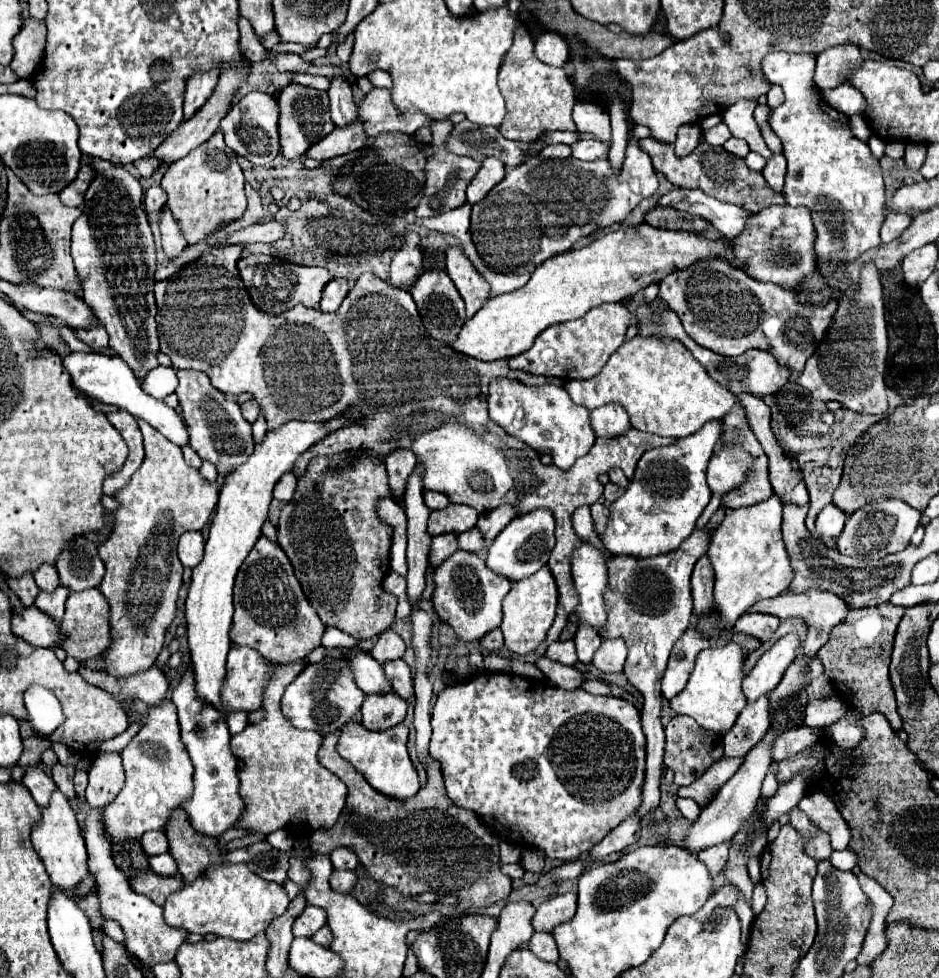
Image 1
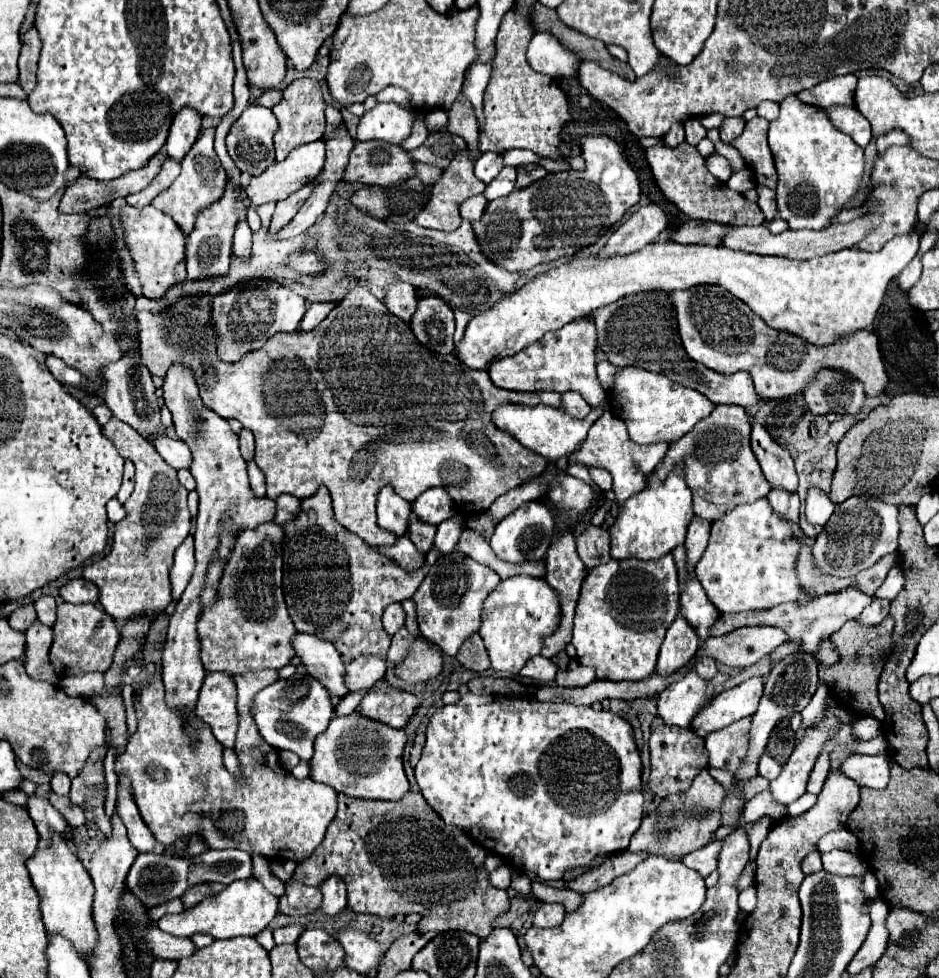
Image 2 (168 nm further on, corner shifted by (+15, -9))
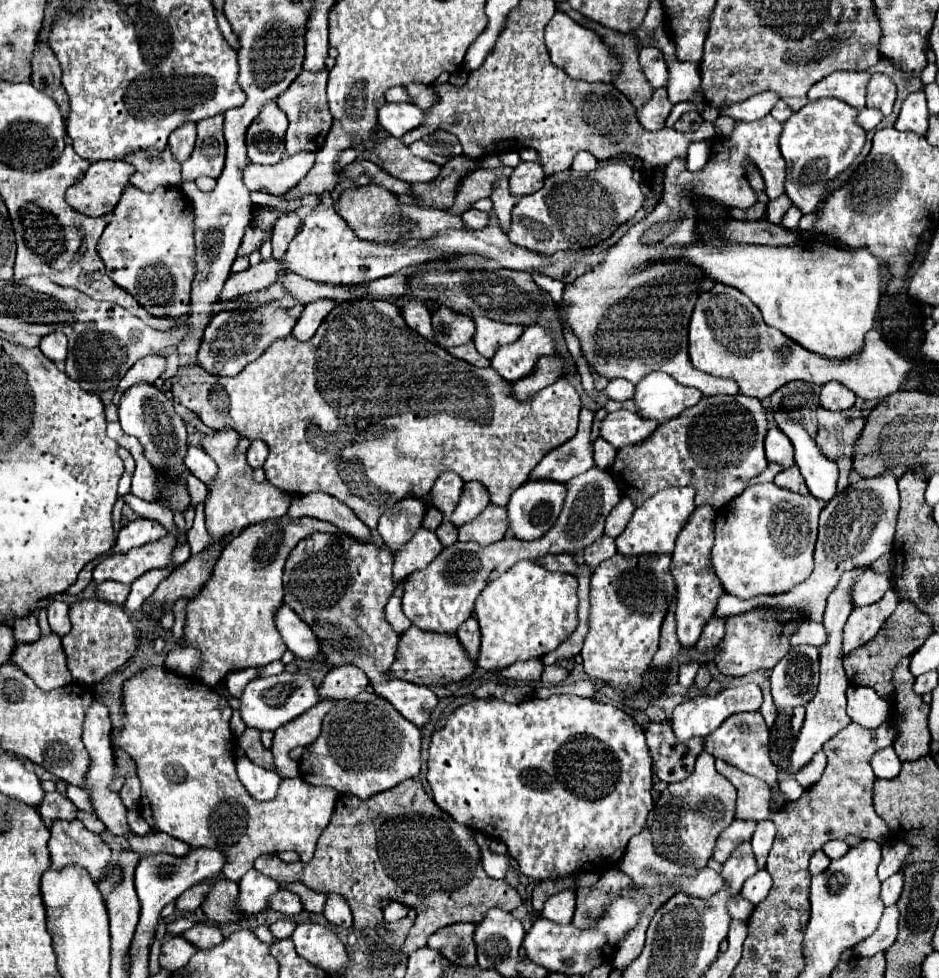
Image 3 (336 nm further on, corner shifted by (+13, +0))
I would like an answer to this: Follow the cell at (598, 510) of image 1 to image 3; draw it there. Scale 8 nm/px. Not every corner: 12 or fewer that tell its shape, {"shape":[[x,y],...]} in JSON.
{"shape":[[608,535],[584,549],[590,573],[602,561],[616,555],[614,541]]}

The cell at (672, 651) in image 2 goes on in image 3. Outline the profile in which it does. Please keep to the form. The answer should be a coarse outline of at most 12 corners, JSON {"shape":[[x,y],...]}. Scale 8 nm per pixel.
{"shape":[[696,507],[672,553],[678,639],[694,647],[724,593],[710,549],[716,511]]}

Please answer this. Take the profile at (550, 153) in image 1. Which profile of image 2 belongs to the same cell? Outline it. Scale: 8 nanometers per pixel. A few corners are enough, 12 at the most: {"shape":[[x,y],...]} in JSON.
{"shape":[[522,164],[516,188],[526,188],[530,182],[548,174],[540,164]]}

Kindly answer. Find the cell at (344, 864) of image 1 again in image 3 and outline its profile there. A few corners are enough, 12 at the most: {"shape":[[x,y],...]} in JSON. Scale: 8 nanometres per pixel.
{"shape":[[328,895],[324,917],[336,927],[352,927],[350,907]]}

